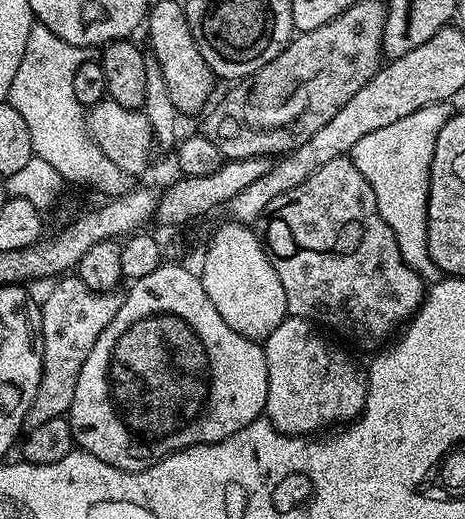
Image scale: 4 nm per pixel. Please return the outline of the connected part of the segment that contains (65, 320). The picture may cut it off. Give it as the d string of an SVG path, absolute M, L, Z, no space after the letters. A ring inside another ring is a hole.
M66 276L57 283L58 287L47 296L41 299L40 309L42 312L42 375L40 384L36 388L36 396L26 413L26 426L37 428L40 424L45 424L47 420L56 420L69 415L72 408L72 400L76 400L76 380L80 380L80 368L84 368L84 360L88 360L92 348L96 348L96 340L112 324L116 312L120 312L123 295L118 292L105 294L99 290L88 288L84 280L76 276Z

